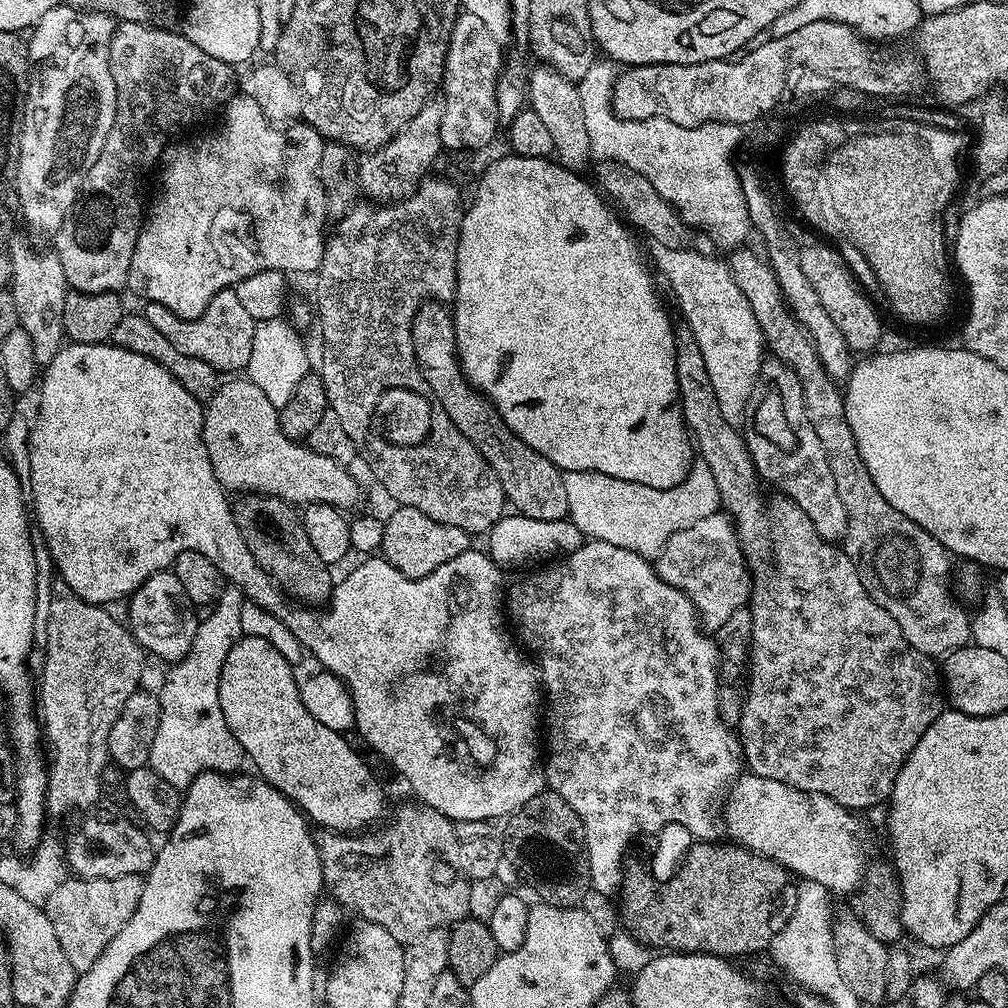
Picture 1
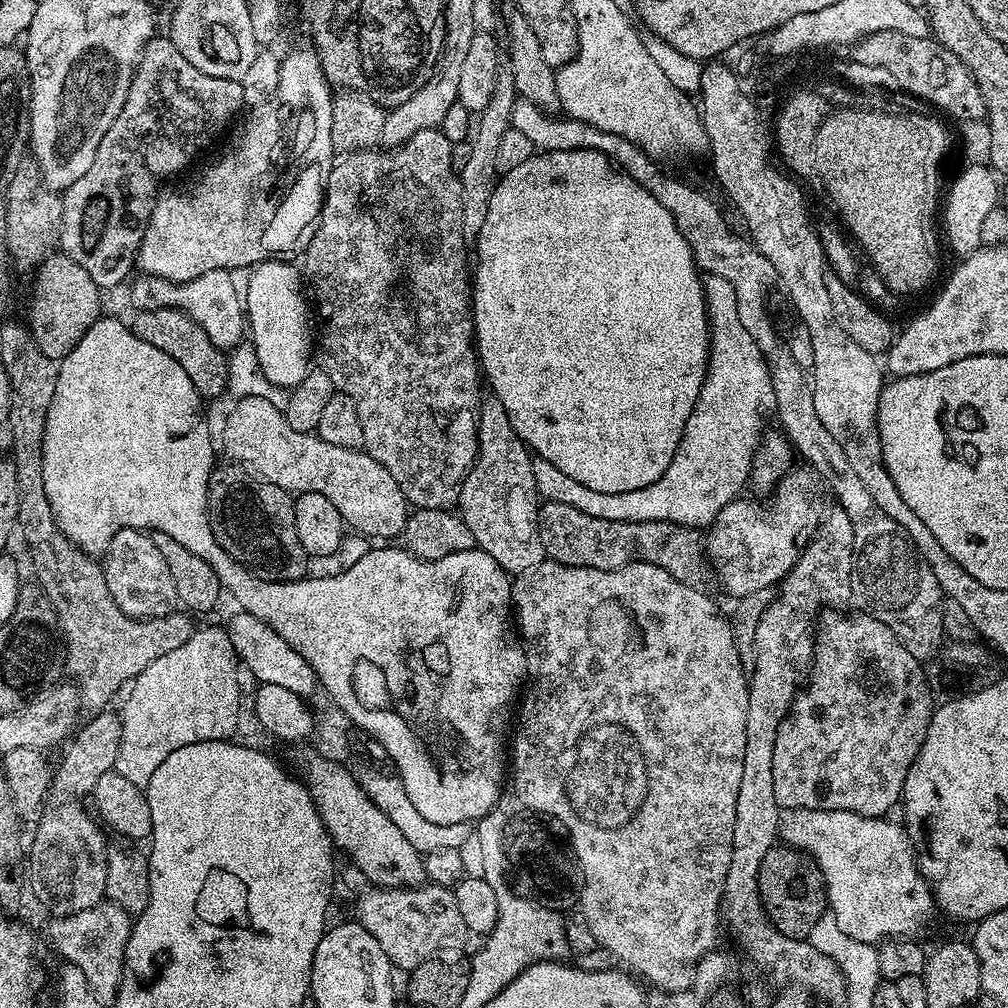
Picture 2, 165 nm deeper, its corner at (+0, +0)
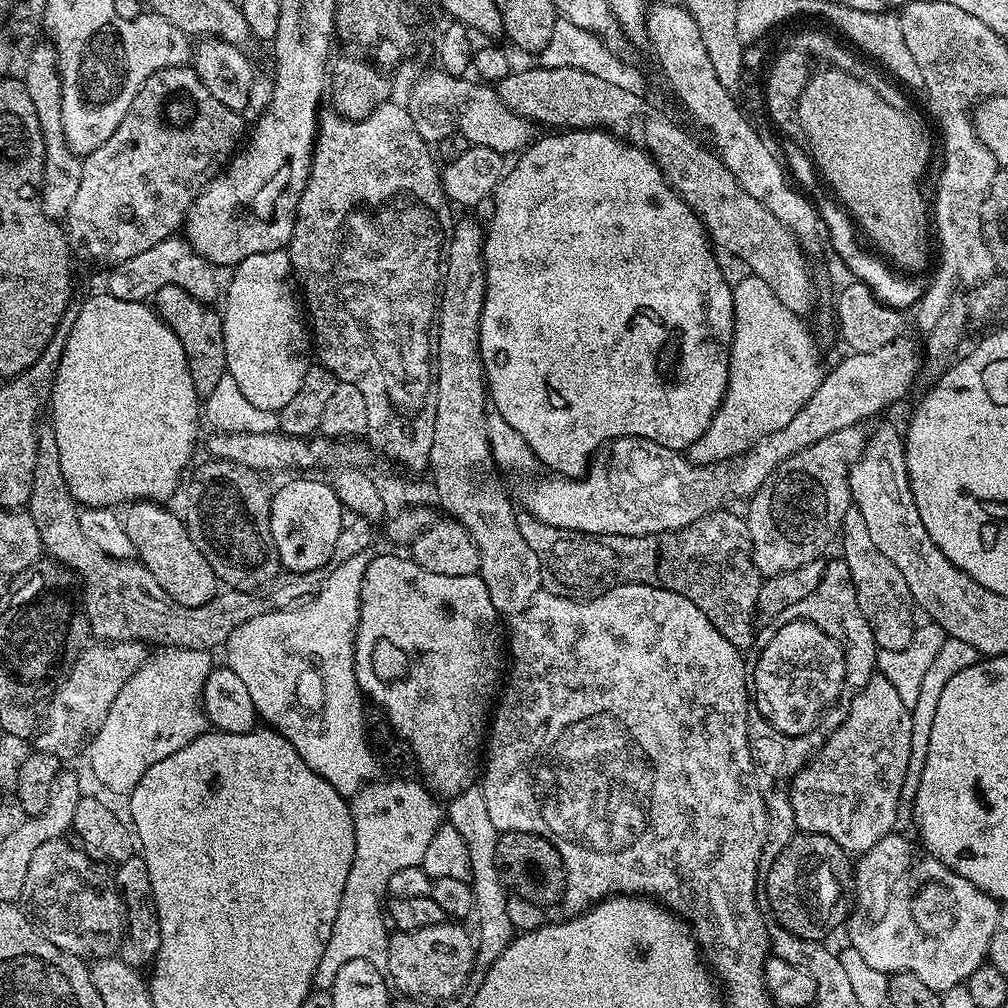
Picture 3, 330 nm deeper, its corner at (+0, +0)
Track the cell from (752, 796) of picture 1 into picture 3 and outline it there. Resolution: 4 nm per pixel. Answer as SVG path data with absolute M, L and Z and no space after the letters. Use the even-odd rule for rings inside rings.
M889 834L878 842L874 842L874 846L870 846L870 850L863 852L859 859L855 861L854 907L851 909L846 921L846 929L848 928L847 943L854 950L858 950L858 954L862 954L862 959L870 966L874 966L874 970L882 970L889 974L909 972L918 978L922 978L922 982L926 982L926 986L930 986L930 990L943 994L946 990L967 982L970 974L974 974L974 970L978 970L988 960L990 942L994 938L994 930L998 930L1001 905L992 896L988 896L982 890L978 890L978 886L974 886L974 882L962 878L957 872L950 870L943 864L938 857L931 856L919 843L916 843L917 845L911 844L906 837L896 835Z

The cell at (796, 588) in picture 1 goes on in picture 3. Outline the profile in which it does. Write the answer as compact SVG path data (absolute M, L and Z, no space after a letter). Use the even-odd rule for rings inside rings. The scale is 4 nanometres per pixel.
M879 674L873 675L872 681L853 696L856 697L853 698L852 705L848 708L848 717L829 734L825 744L821 743L817 747L816 755L811 757L800 773L790 781L788 797L790 798L790 806L794 806L794 818L799 831L829 836L834 838L834 842L838 842L838 846L842 846L845 852L863 854L866 850L870 850L870 846L874 846L874 842L878 842L895 829L892 827L896 824L896 815L901 815L900 795L902 794L902 786L906 782L906 768L910 766L910 750L912 749L912 713L906 706L906 702L902 702L902 698L898 698L898 690L894 686L890 686L886 677Z

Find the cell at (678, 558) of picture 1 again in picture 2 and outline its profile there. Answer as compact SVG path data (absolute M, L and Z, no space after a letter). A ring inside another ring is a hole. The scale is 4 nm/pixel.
M804 467L789 468L771 493L772 504L763 508L745 498L731 500L707 529L706 556L711 571L732 598L775 589L798 562L802 541L807 542L816 535L826 515L826 484L815 468Z

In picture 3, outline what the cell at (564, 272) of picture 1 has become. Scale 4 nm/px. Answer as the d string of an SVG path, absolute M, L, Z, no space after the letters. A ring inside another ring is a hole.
M594 128L560 130L550 135L554 136L544 136L540 141L537 139L519 153L520 161L507 169L490 200L492 221L486 224L484 238L486 294L480 319L480 357L494 411L502 414L502 418L506 418L506 422L510 422L510 426L526 438L526 446L536 450L536 459L541 465L552 468L548 470L553 473L579 478L584 475L600 445L620 436L645 436L647 440L677 450L687 450L698 438L702 438L728 389L734 338L734 288L728 285L716 261L717 253L710 247L704 224L664 181L662 170L658 170L647 152L610 132ZM672 332L680 335L680 373L667 384L662 377L656 376L656 363L660 360L656 352L663 350Z

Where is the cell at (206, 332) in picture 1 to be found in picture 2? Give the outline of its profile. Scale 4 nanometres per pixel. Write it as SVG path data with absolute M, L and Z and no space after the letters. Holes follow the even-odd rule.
M229 269L206 270L206 274L185 284L175 284L161 276L140 274L131 281L131 284L132 289L129 290L128 296L132 299L133 309L136 312L180 308L187 316L194 318L194 322L198 322L202 330L206 330L214 346L225 350L235 348L245 339L246 308L239 304L236 291L233 291Z

